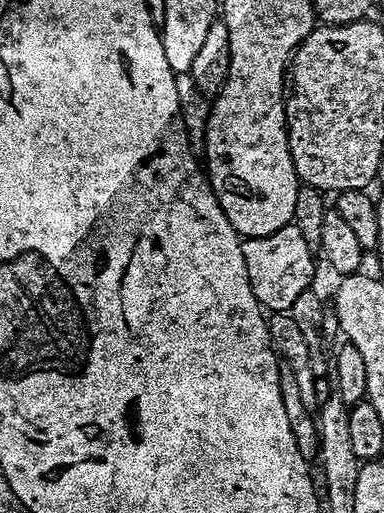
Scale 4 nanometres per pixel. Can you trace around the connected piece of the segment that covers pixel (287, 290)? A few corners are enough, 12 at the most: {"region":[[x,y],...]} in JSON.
{"region":[[294,223],[242,239],[262,309],[310,291],[315,253]]}

